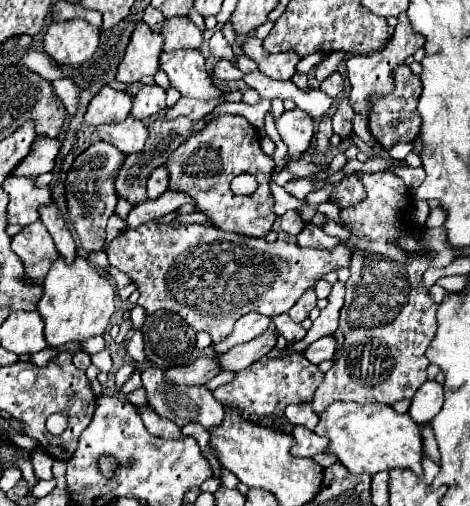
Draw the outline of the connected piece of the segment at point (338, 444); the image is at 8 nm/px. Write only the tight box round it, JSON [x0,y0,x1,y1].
[314,402,422,474]

